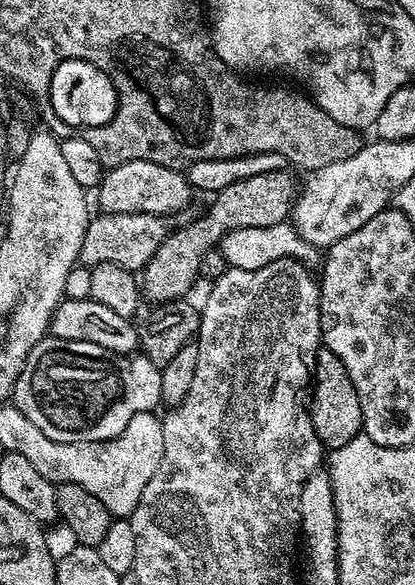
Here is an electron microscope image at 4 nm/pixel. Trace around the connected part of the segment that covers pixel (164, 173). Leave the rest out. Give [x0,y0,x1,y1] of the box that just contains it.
[96,160,192,216]

